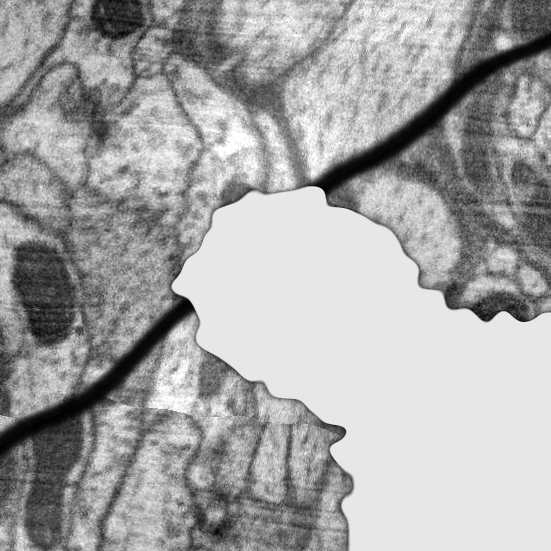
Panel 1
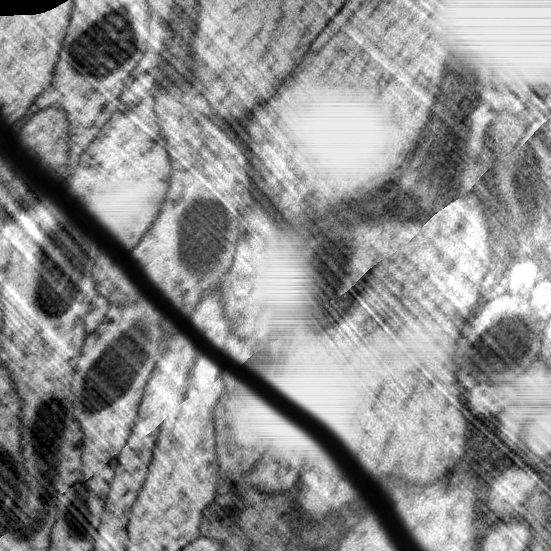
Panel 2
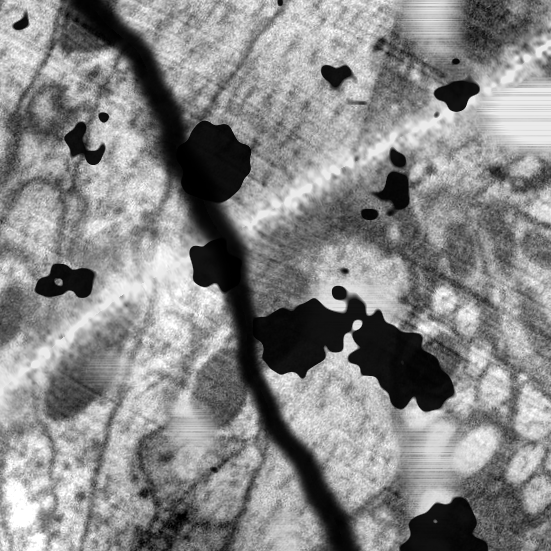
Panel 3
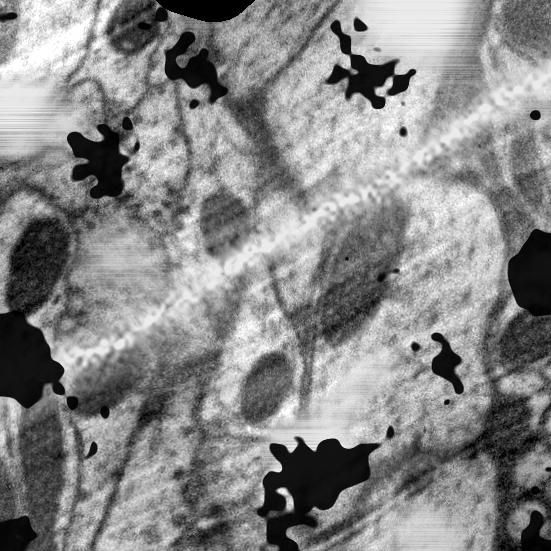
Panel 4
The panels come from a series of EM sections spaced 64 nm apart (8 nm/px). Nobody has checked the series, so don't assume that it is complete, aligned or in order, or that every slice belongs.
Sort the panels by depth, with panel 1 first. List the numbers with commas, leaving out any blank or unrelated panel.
1, 4, 2, 3

